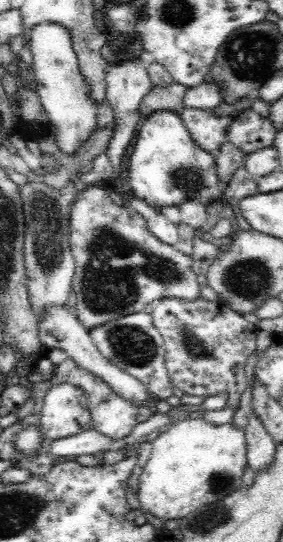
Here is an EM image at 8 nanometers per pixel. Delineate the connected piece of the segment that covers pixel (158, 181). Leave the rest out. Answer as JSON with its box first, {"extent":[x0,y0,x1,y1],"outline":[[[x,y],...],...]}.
{"extent":[126,110,228,211],"outline":[[[157,110],[145,116],[135,139],[126,180],[132,196],[141,198],[158,211],[164,206],[179,207],[188,200],[206,207],[223,201],[222,194],[228,183],[218,182],[215,156],[194,144],[181,115],[171,110]]]}

